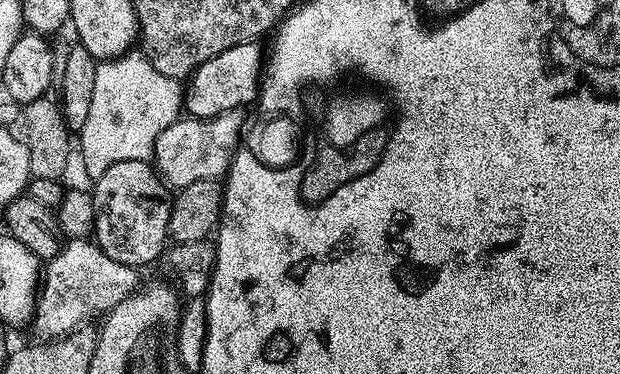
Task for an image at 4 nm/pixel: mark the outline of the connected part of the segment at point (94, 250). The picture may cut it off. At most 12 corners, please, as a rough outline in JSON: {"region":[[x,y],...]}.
{"region":[[71,237],[45,262],[32,329],[65,337],[139,288],[139,270]]}

